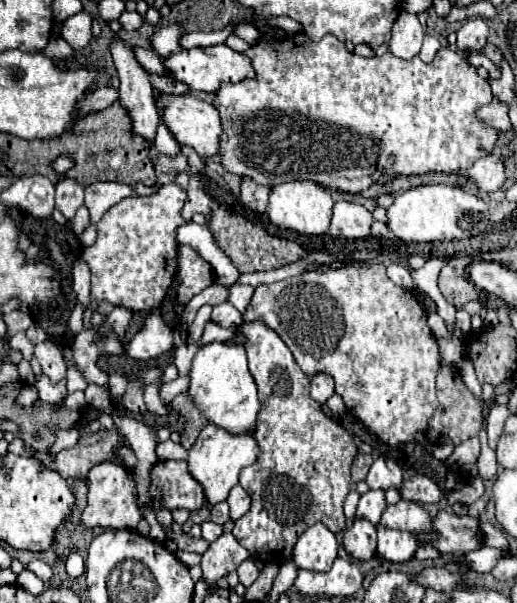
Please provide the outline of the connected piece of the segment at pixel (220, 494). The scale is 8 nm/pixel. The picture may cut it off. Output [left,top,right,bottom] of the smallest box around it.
[187,425,259,507]

